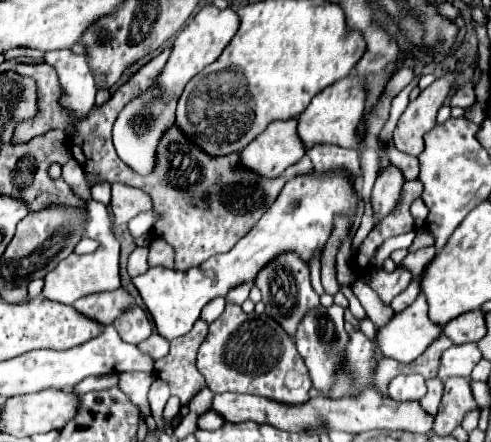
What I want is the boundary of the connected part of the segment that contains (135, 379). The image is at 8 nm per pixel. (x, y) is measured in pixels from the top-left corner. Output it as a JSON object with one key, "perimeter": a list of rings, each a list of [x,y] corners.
{"perimeter":[[[134,372],[134,374],[118,374],[118,388],[130,396],[130,402],[136,402],[140,412],[150,418],[152,410],[148,404],[148,388],[154,382],[152,372]]]}

